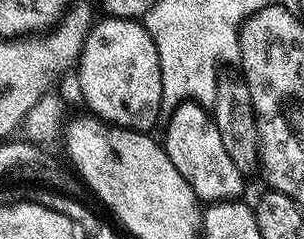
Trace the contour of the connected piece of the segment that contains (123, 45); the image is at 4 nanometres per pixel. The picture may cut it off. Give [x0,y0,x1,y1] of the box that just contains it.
[78,20,162,132]

